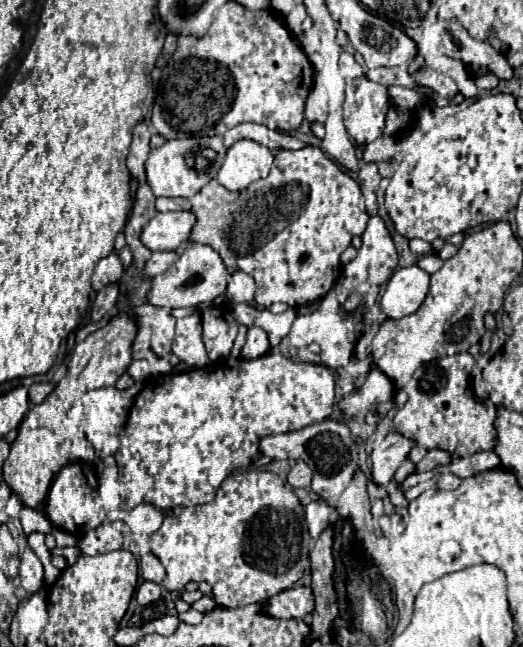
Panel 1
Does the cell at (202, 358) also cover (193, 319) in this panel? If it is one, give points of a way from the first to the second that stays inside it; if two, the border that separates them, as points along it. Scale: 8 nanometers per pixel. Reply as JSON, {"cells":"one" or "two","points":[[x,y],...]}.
{"cells":"one","points":[[201,356]]}

